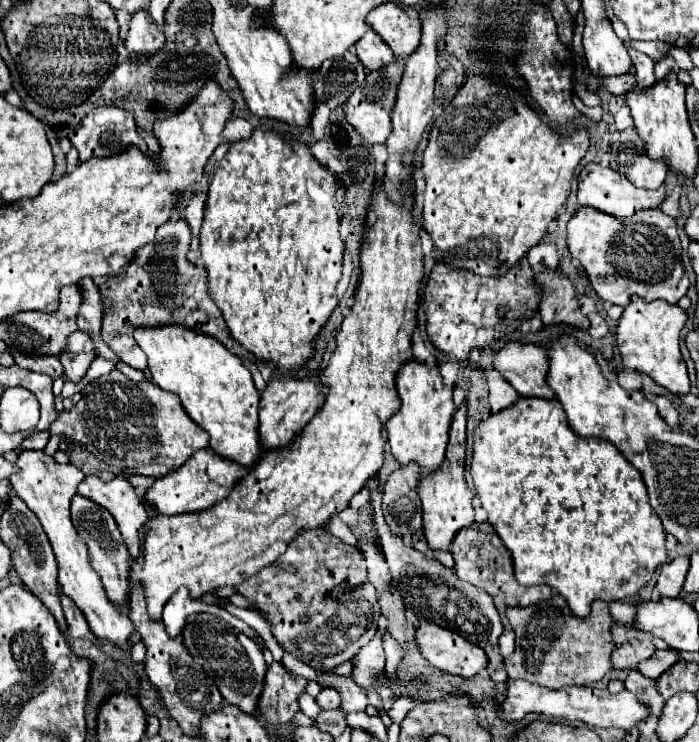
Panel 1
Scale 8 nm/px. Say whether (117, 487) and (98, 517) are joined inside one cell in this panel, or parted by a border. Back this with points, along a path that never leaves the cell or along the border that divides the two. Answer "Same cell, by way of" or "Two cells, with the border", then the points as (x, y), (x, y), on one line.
Two cells, with the border (77, 493), (93, 500), (96, 504), (100, 504), (100, 506), (103, 506), (112, 514), (122, 533), (122, 538), (127, 544), (131, 559)

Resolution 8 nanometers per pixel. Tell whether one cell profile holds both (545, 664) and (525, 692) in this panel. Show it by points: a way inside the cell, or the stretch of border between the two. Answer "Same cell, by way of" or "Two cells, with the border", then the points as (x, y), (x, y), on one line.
Two cells, with the border (507, 679), (525, 680), (526, 682), (545, 686), (546, 688), (553, 688), (554, 690), (568, 686), (598, 686)

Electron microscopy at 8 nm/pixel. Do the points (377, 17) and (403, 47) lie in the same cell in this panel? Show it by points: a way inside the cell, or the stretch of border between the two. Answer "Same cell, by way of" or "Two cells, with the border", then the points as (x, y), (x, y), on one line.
Same cell, by way of (398, 41)

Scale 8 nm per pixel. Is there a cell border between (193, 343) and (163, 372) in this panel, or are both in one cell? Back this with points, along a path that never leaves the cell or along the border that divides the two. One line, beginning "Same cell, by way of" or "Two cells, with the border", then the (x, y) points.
Same cell, by way of (174, 355)

